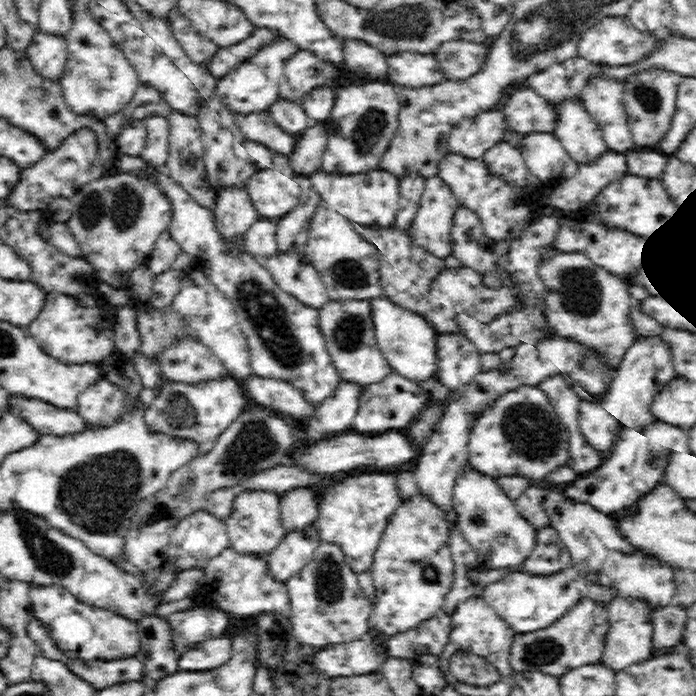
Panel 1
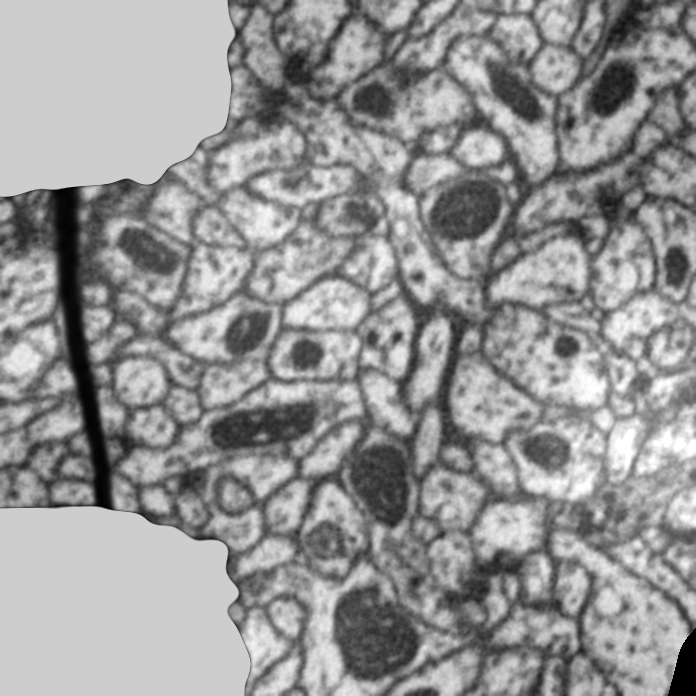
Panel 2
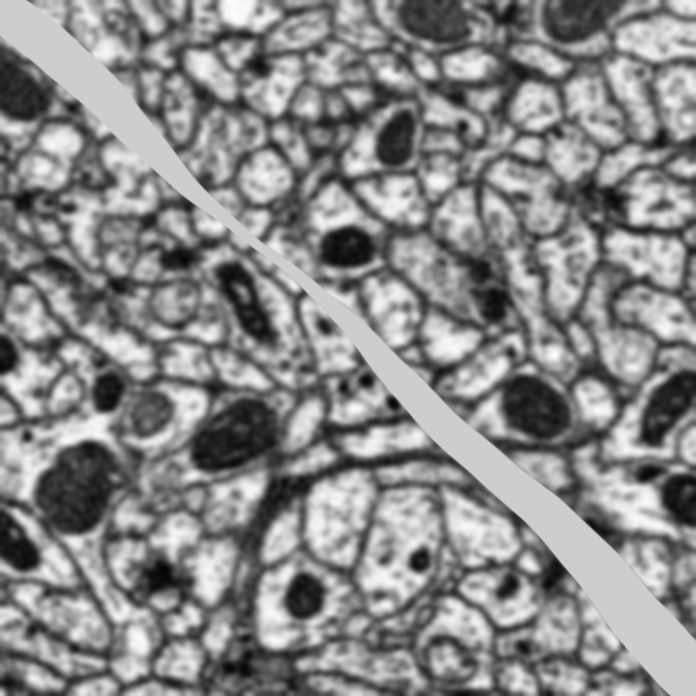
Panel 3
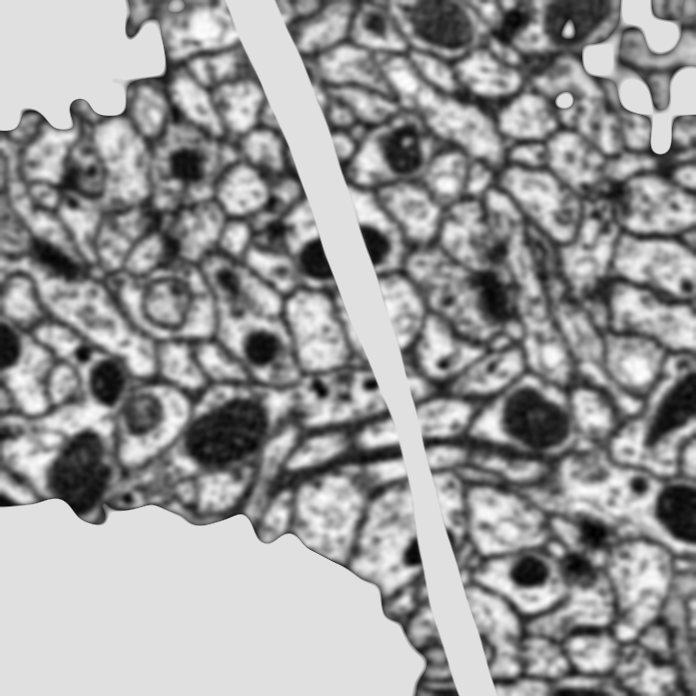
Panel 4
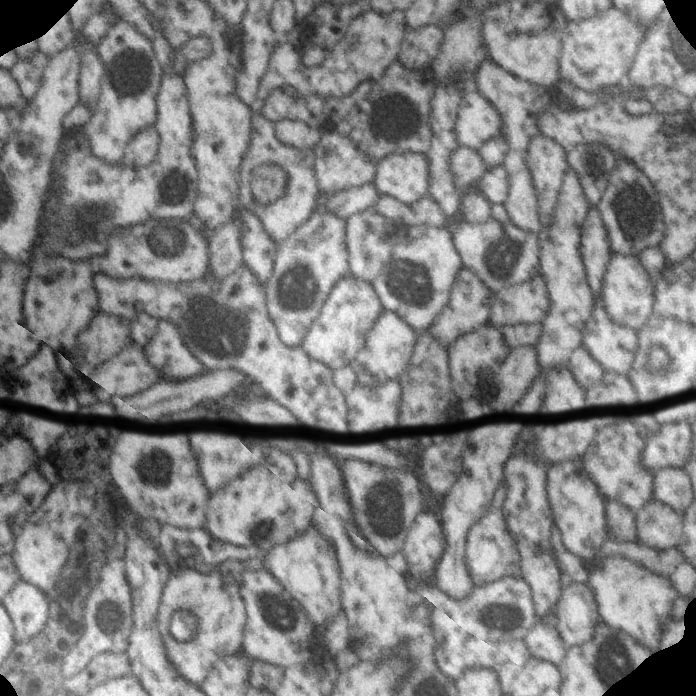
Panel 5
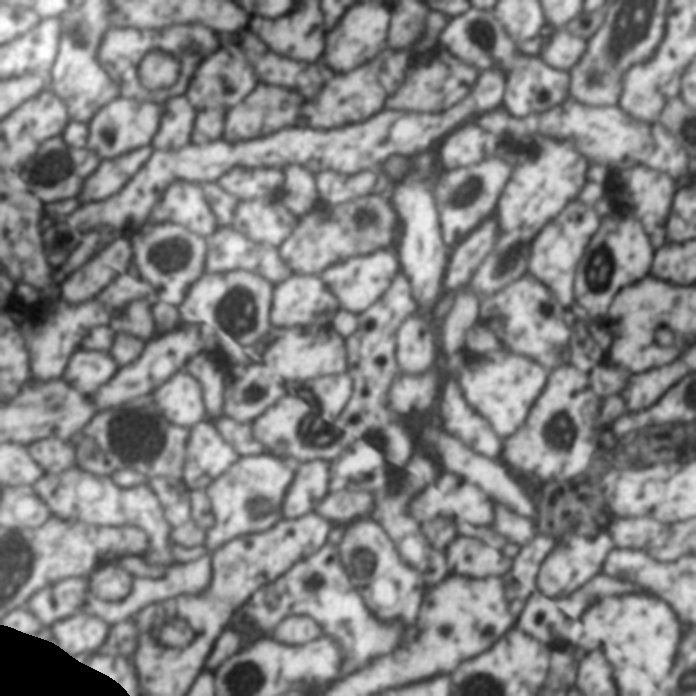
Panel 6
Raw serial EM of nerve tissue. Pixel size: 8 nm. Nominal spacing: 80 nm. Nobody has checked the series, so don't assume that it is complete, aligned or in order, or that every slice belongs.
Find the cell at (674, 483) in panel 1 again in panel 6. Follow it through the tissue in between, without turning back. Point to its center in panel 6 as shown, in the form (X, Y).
(563, 50)

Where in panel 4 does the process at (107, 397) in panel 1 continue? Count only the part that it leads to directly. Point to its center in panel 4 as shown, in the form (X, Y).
(64, 382)

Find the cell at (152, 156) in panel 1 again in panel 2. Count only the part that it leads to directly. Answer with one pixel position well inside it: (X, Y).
(73, 466)

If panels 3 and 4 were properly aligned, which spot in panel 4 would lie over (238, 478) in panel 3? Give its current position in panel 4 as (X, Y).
(224, 478)

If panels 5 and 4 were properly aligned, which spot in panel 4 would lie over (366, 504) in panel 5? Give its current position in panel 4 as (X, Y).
(521, 434)

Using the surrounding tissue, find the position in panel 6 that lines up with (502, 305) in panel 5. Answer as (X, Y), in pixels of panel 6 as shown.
(207, 226)

